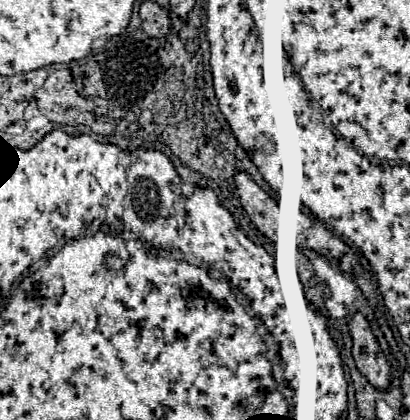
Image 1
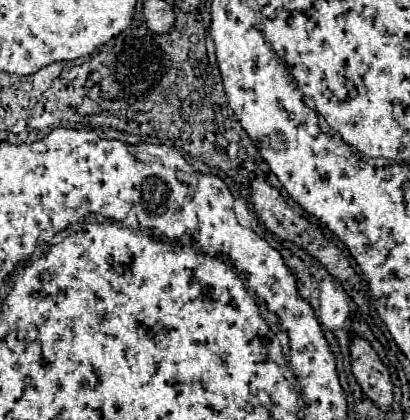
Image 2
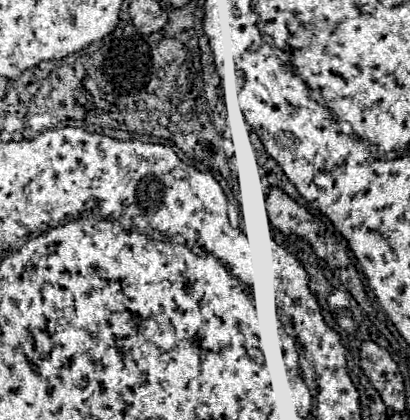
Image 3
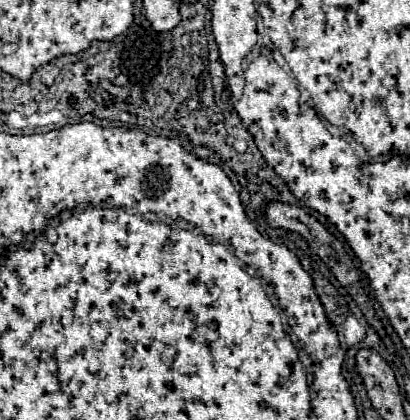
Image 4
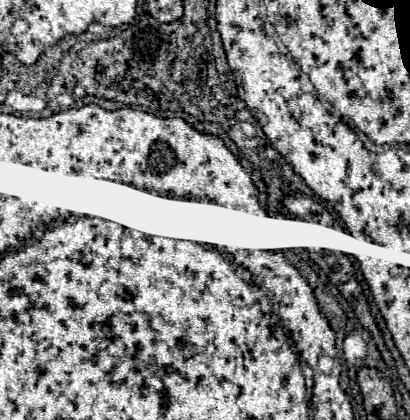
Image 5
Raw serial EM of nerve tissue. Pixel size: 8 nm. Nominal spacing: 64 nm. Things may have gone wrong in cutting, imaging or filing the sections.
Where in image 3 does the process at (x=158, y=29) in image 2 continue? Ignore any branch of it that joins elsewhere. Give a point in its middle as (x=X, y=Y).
(x=148, y=17)

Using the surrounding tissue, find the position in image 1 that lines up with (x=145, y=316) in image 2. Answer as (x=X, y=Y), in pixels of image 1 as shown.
(x=136, y=317)

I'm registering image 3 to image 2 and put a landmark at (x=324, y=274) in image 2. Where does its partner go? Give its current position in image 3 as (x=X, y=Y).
(x=326, y=274)

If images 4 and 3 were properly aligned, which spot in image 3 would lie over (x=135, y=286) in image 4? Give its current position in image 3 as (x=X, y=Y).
(x=127, y=292)

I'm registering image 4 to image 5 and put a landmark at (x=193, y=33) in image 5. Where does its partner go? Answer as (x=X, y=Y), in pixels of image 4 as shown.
(x=191, y=40)

